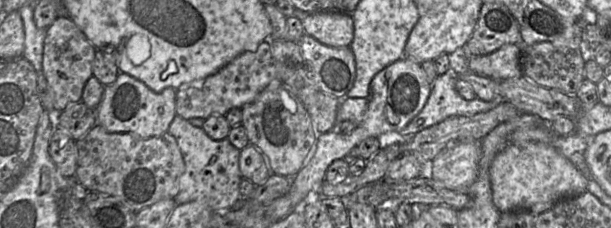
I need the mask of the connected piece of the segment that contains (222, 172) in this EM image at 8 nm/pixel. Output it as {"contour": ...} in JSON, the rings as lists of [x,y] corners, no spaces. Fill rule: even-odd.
{"contour":[[[176,115],[167,131],[177,141],[185,163],[180,188],[174,200],[176,205],[191,201],[205,202],[213,212],[234,208],[242,198],[239,168],[240,150],[227,138],[214,140],[202,127],[193,126],[189,120]]]}

